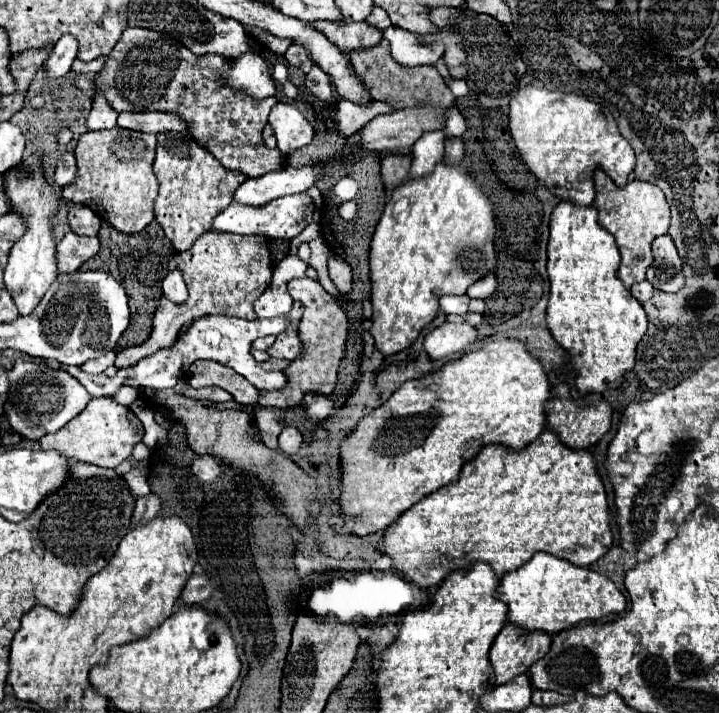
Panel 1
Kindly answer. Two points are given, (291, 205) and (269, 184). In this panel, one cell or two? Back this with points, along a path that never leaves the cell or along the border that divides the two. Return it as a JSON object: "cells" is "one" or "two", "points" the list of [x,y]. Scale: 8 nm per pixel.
{"cells":"two","points":[[232,203],[258,208],[273,200],[277,200],[277,198],[283,198],[283,196],[304,193]]}

